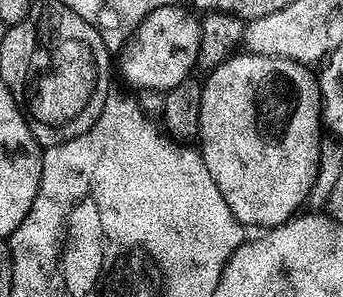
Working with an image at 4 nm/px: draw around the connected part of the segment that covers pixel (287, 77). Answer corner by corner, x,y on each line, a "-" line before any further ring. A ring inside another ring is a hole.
248,52
234,53
219,68
208,71
201,87
201,107
199,108
199,153
203,164
207,164
207,172
211,172
211,180
215,180
215,188
223,192
223,200
227,200
227,208
240,220
242,226
252,228
272,228
281,226
288,222
290,218
306,203
306,197
313,184
314,174
318,167
319,149
317,150
317,122
319,126
319,102
315,95
315,82
304,65
299,62
292,62
286,58
272,58
271,56
259,56

